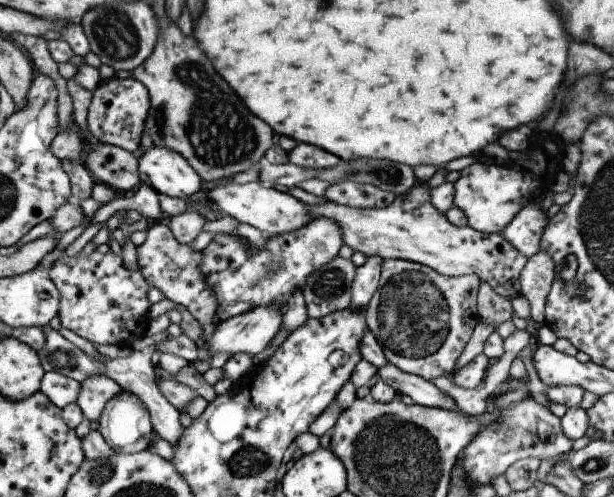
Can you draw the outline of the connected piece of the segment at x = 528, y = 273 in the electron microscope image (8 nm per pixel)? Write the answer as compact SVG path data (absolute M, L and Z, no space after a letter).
M538 251L526 261L520 275L520 296L531 306L531 319L544 320L545 302L555 282L555 260L547 252Z

